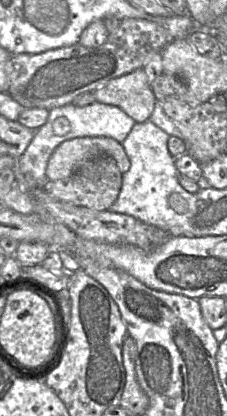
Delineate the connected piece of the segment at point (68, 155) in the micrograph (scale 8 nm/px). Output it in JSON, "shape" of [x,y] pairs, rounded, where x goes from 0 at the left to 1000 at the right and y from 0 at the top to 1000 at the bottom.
{"shape":[[[335,329],[273,341],[225,370],[203,425],[216,435],[317,421],[370,389],[471,373],[493,377],[537,418],[573,404],[573,385],[533,344],[485,329]]]}

